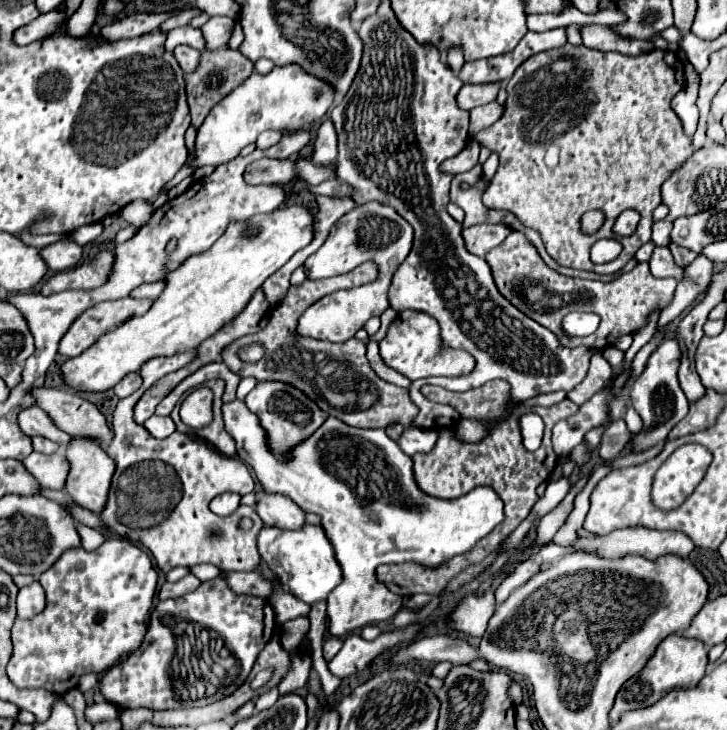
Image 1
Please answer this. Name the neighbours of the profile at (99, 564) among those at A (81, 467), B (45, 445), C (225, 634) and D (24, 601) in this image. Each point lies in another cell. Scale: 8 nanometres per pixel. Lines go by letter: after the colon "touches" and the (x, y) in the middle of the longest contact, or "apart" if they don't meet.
A: apart
B: apart
C: touches (132, 651)
D: touches (44, 605)

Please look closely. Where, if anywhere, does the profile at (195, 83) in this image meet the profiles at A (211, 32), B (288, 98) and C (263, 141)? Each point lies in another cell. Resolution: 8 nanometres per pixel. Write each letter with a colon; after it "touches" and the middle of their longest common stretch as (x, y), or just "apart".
A: touches (216, 49)
B: touches (222, 98)
C: apart

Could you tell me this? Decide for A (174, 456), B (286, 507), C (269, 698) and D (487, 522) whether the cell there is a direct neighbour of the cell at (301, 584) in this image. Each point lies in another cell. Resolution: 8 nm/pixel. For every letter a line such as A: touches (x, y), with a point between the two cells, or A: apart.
A: touches (257, 546)
B: touches (283, 528)
C: apart
D: touches (335, 557)

